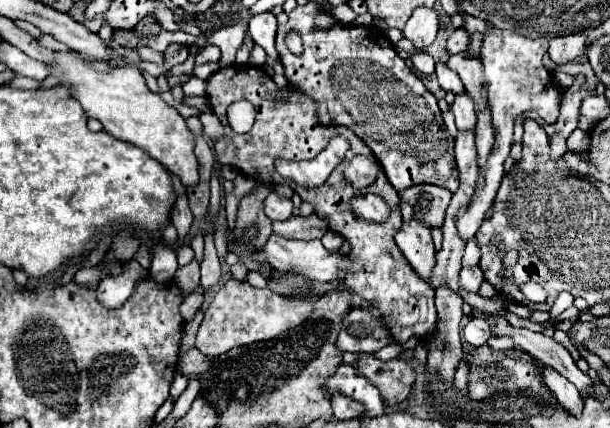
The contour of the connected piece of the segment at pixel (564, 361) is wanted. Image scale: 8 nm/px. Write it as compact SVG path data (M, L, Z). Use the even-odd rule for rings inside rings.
M486 318L490 324L490 332L492 336L512 336L514 346L528 352L530 356L534 356L536 360L542 360L544 364L552 366L554 370L558 370L562 376L566 376L572 384L576 384L576 388L580 392L588 392L590 390L590 378L578 370L578 366L574 364L574 358L570 356L570 352L560 346L554 338L546 336L546 334L536 334L530 332L526 328L514 328L508 324L508 320L490 320Z

